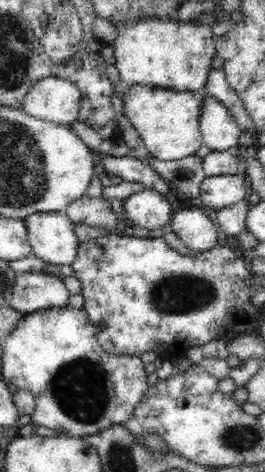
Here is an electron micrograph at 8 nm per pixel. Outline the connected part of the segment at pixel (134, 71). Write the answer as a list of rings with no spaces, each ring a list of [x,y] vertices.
[[[140,18],[119,28],[114,41],[116,69],[125,87],[148,85],[174,91],[204,91],[218,38],[208,24],[177,18]]]

